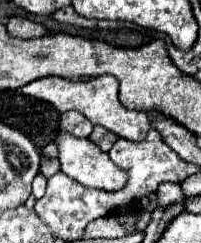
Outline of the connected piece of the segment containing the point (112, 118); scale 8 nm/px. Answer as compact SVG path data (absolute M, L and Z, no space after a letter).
M100 75L88 81L70 81L62 77L42 77L38 81L32 81L20 89L24 95L30 95L34 99L48 101L56 111L64 113L70 109L80 111L92 125L102 125L108 131L116 133L118 137L130 139L130 141L142 141L146 133L150 131L150 119L144 111L130 111L118 101L118 81L112 75Z

